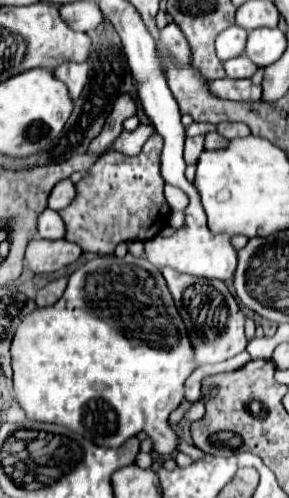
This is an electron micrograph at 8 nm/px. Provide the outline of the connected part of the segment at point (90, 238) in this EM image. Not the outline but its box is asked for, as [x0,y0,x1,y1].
[58,133,168,255]

